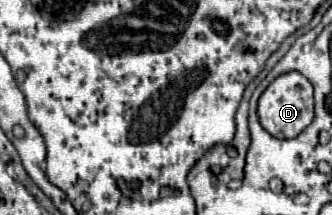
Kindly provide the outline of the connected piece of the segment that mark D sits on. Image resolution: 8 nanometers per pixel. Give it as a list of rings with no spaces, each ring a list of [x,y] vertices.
[[[297,71],[279,75],[259,97],[259,121],[277,139],[297,137],[313,121],[313,85]]]

